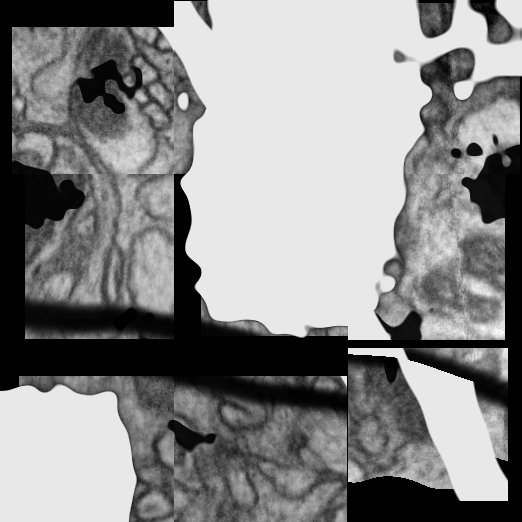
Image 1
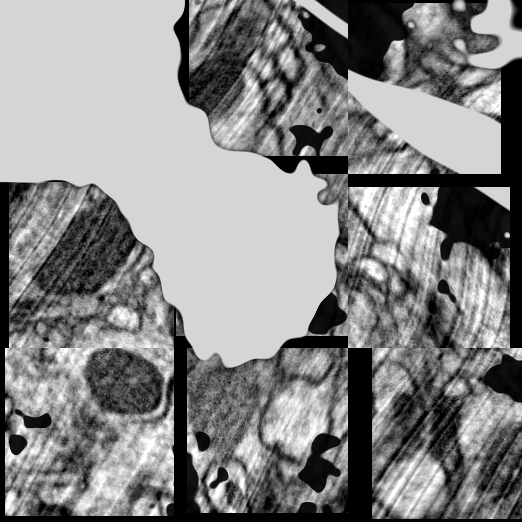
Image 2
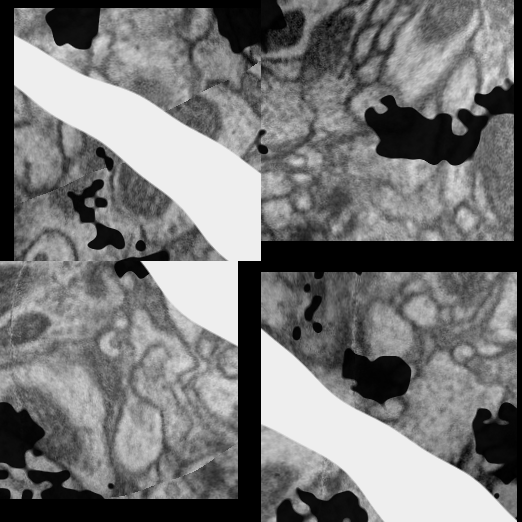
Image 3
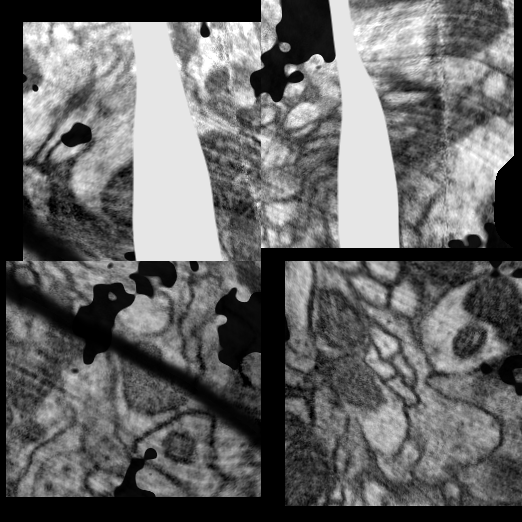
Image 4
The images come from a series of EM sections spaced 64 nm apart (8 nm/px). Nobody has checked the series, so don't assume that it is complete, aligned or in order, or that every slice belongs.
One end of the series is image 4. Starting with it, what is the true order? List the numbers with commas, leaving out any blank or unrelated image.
4, 1, 2, 3

